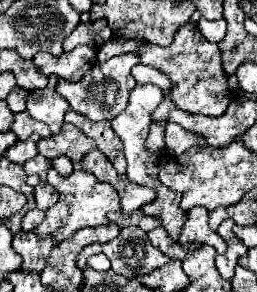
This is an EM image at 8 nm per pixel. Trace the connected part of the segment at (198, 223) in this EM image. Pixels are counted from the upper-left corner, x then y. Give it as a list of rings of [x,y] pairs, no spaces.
[[[194,206],[192,210],[188,210],[188,218],[184,222],[178,242],[180,244],[190,244],[190,242],[210,244],[212,248],[216,248],[218,254],[226,252],[226,242],[220,238],[218,232],[214,232],[208,226],[208,210],[202,206]]]

